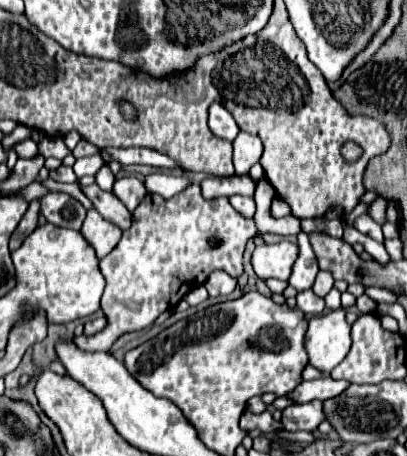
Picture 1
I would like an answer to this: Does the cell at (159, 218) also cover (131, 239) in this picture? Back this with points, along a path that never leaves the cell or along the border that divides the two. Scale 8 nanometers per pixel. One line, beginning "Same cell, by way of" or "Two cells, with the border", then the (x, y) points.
Same cell, by way of (142, 237)

